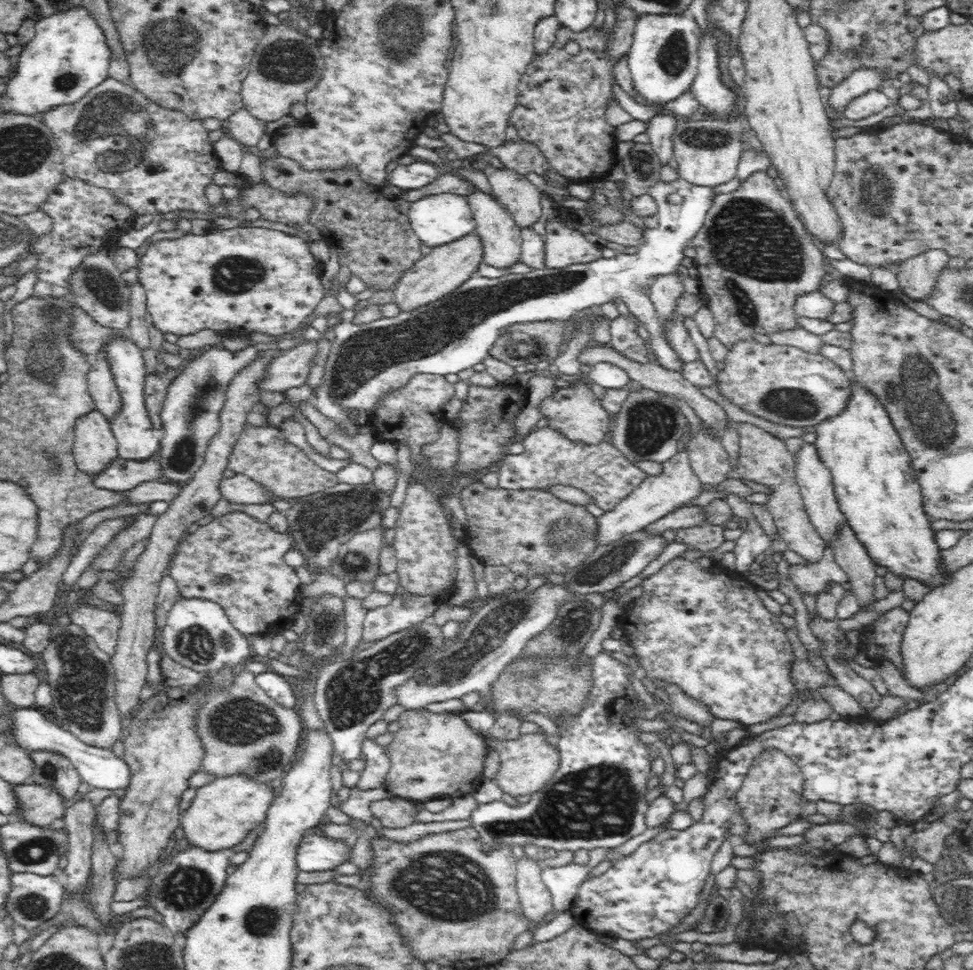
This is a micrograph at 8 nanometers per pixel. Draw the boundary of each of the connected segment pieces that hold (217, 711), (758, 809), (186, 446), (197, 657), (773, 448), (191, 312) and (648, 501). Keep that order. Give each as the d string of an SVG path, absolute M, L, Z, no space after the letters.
M240 671L228 688L223 691L214 689L208 693L197 712L197 734L201 738L201 744L205 746L200 769L209 772L214 778L243 772L249 778L270 783L273 778L278 778L287 771L298 755L300 734L302 734L301 718L298 708L286 708L268 696L256 681L254 682L254 674L251 671Z
M769 748L760 752L753 759L745 779L735 794L738 806L742 806L742 818L748 822L750 830L746 840L752 844L768 838L776 828L782 828L796 821L802 802L802 769L785 752L777 748Z
M250 344L239 351L211 346L194 353L180 368L179 375L167 388L161 412L165 430L160 441L163 479L174 483L189 481L203 465L208 442L220 428L218 414L226 400L228 382L244 368L244 364L250 364L258 352L261 351Z
M180 598L172 605L162 632L162 646L171 660L199 673L232 668L252 656L248 637L232 627L221 605L216 601L198 598Z
M736 422L735 425L740 435L736 475L770 488L771 494L766 506L774 517L774 525L781 539L788 545L788 549L796 552L808 563L820 562L828 545L810 523L794 472L794 457L786 449L784 440L751 423Z
M244 226L225 230L211 230L203 235L187 233L174 240L160 239L157 241L148 241L148 239L146 239L144 244L146 244L145 251L143 254L138 255L138 264L136 264L137 282L142 283L142 288L144 288L147 312L152 317L154 326L162 330L164 334L184 336L184 334L194 334L201 330L214 330L219 333L242 330L244 334L258 332L265 335L276 336L298 328L308 316L314 313L317 304L324 296L322 283L320 283L323 263L312 255L309 244L297 235L290 235L283 231L263 227Z
M682 445L680 450L662 463L662 472L647 475L634 490L621 500L612 510L598 517L598 528L595 535L596 547L609 547L624 535L646 529L660 518L671 514L678 507L690 503L704 491L704 484L691 467L688 451Z

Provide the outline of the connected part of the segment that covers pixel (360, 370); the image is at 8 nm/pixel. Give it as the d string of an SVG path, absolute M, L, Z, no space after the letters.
M681 177L668 183L659 181L650 188L649 195L656 201L659 225L656 230L646 232L646 243L639 245L638 252L635 254L617 253L611 258L602 257L594 262L573 264L566 268L545 266L538 270L532 269L528 274L505 272L498 278L475 275L444 298L424 304L408 313L402 311L398 317L380 318L358 325L350 324L350 322L338 323L330 331L332 346L330 346L328 360L326 360L324 384L317 388L313 397L315 408L323 416L327 416L333 422L338 422L338 426L342 426L350 436L354 436L358 432L358 424L348 420L350 408L356 408L360 412L374 410L378 404L378 398L384 392L401 388L414 374L420 374L420 372L445 376L446 374L458 374L460 370L471 369L474 364L483 362L488 357L488 348L499 336L498 330L529 321L567 321L578 310L598 306L598 304L614 303L616 300L623 302L631 315L637 319L637 323L645 327L648 332L648 339L645 342L648 342L650 352L656 358L655 362L666 370L681 372L685 363L682 363L677 352L670 347L669 340L666 339L665 323L656 312L654 303L649 299L646 291L657 276L667 275L677 270L678 264L685 257L684 246L690 245L690 238L694 238L694 234L704 223L706 212L715 195L711 189L692 185Z

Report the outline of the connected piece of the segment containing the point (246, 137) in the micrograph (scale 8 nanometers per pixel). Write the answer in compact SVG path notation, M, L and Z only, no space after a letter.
M243 107L233 116L228 117L225 127L229 128L230 132L234 134L234 138L240 140L244 146L247 146L247 149L255 150L256 144L266 132L267 123L265 120L258 120L250 115L248 109Z

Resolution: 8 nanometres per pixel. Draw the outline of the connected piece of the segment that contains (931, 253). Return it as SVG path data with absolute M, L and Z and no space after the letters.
M932 249L894 266L899 290L912 300L925 300L948 259L946 252Z

